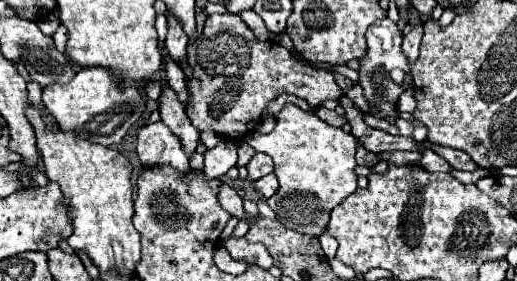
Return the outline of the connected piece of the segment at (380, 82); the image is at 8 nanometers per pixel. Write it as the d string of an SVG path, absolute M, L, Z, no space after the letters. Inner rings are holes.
M384 18L384 20L376 20L376 24L372 24L366 32L366 40L368 40L368 48L366 48L366 54L360 58L360 80L358 84L364 88L364 98L368 100L370 104L370 112L372 116L380 118L380 120L388 120L396 114L396 100L400 94L402 94L402 86L396 84L392 78L390 78L390 70L396 68L396 66L408 66L404 54L402 54L402 32L398 30L398 26L390 20L390 18ZM382 98L388 98L386 102L382 102Z

